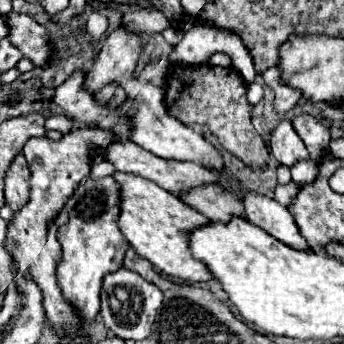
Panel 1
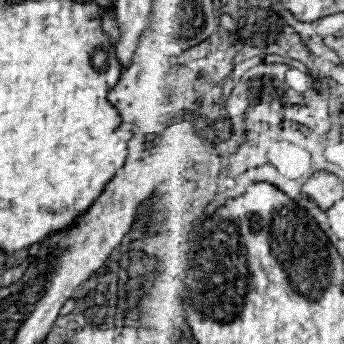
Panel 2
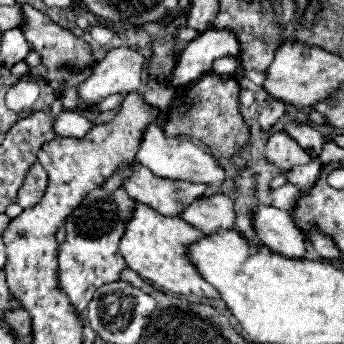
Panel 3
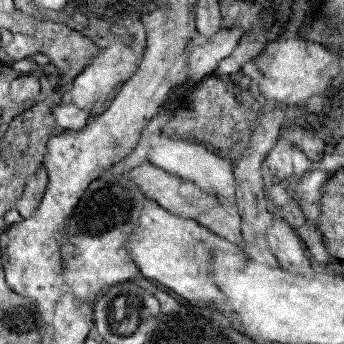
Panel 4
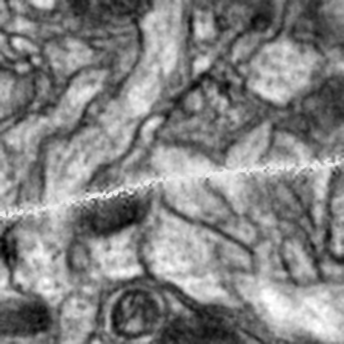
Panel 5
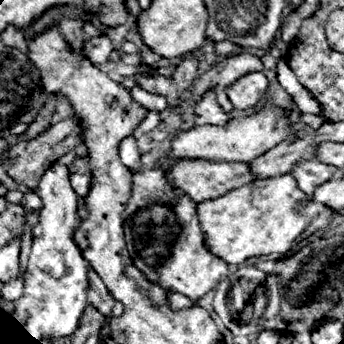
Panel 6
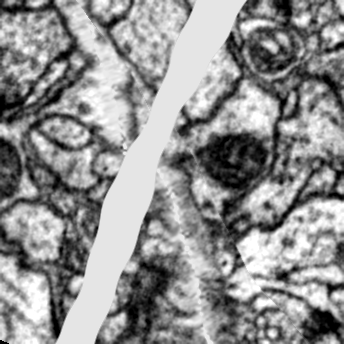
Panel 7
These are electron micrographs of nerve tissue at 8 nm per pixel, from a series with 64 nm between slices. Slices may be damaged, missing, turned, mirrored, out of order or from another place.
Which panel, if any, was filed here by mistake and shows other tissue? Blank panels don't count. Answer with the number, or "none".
2

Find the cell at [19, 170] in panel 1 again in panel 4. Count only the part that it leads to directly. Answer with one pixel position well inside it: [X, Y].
[33, 196]

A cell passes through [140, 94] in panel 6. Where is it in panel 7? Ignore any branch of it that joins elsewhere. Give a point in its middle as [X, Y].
[99, 193]

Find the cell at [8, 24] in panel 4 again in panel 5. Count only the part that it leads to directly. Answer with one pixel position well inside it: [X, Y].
[18, 26]

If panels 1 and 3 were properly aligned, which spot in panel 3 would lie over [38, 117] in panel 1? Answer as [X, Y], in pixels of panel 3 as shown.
[49, 118]

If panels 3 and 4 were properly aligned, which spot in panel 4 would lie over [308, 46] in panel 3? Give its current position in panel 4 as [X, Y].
[308, 43]

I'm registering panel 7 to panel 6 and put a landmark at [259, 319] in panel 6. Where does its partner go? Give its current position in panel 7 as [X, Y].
[287, 33]

